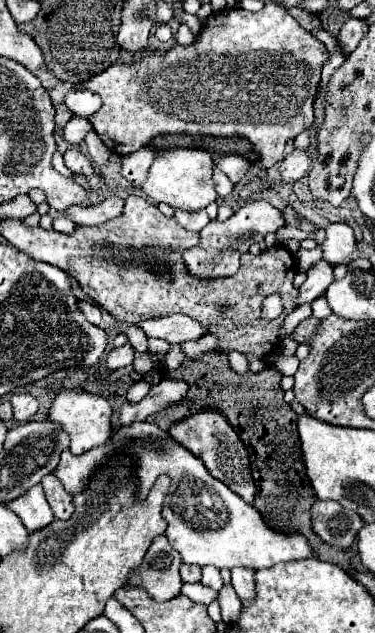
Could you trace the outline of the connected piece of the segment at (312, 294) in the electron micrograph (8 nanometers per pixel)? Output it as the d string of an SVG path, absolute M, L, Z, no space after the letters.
M320 260L314 268L308 270L308 278L300 286L300 294L298 294L296 304L302 306L306 302L316 300L318 296L322 296L326 292L326 288L330 284L332 284L332 264L328 264L326 260Z

